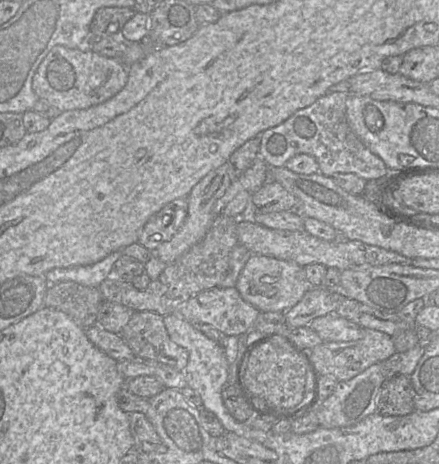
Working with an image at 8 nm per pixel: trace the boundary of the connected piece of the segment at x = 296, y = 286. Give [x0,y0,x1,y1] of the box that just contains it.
[235,254,310,312]

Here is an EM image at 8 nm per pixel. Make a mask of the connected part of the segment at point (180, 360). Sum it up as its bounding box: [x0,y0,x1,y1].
[119,312,188,371]

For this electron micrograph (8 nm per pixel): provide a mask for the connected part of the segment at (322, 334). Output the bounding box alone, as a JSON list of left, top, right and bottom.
[309,312,364,342]

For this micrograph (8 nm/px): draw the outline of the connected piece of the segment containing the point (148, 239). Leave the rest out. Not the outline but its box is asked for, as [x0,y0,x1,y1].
[138,198,187,251]

